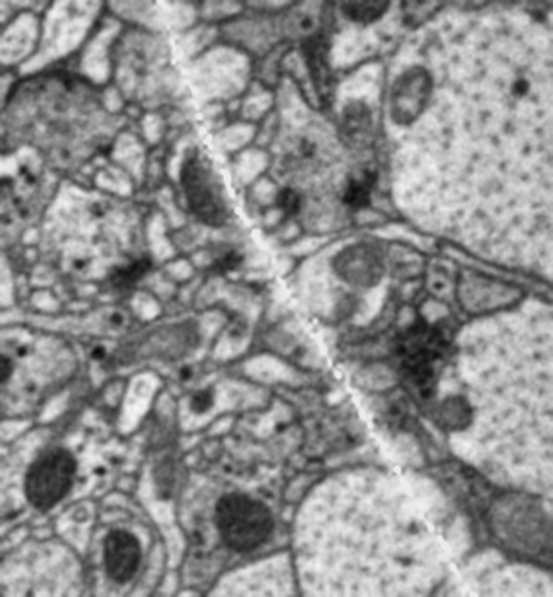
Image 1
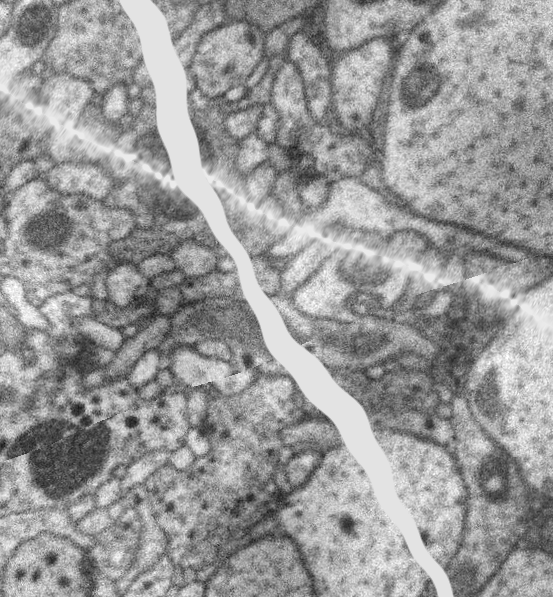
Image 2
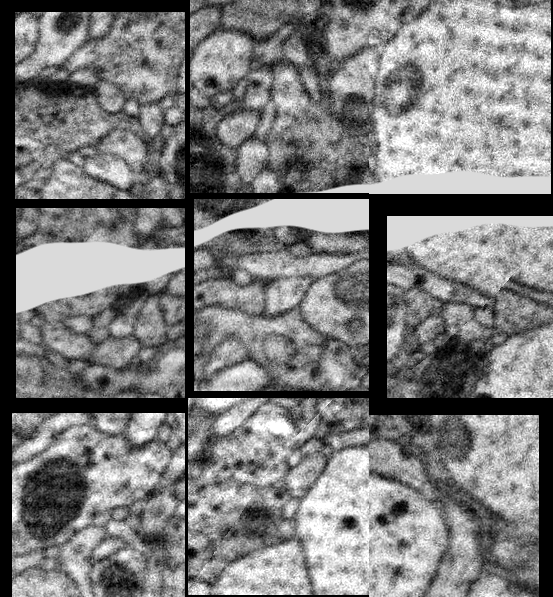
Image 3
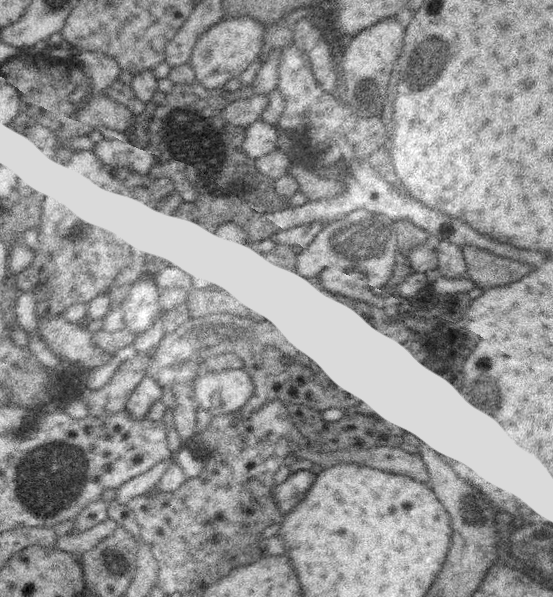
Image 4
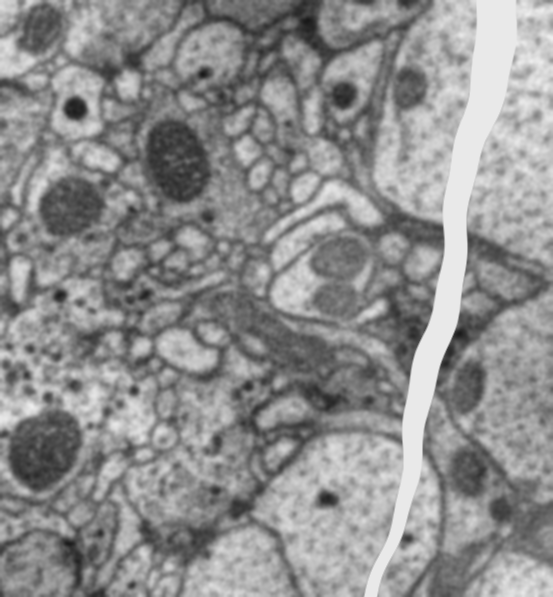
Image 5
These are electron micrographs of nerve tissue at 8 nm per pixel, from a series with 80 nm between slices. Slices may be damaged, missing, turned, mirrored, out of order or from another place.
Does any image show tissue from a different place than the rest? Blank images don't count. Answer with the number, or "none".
none

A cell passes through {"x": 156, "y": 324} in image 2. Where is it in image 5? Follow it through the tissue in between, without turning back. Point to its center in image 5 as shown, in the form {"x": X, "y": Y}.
{"x": 152, "y": 322}

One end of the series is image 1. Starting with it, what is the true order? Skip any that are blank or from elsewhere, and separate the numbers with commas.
1, 3, 4, 2, 5

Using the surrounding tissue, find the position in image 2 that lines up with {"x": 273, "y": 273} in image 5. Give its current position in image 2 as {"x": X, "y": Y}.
{"x": 293, "y": 280}

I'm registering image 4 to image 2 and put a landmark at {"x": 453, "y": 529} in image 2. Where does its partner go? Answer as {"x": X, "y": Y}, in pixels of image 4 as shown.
{"x": 434, "y": 546}

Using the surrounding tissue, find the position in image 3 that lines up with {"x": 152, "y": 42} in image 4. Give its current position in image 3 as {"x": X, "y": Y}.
{"x": 159, "y": 67}

